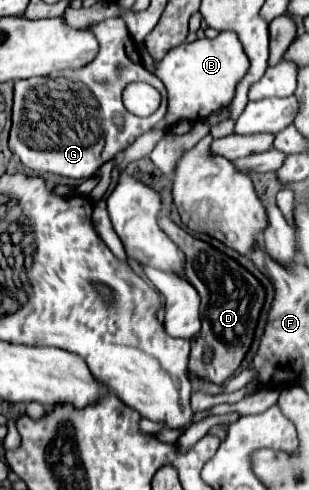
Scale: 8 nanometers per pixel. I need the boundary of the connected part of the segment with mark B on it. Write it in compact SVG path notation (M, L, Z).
M221 31L215 39L197 39L193 43L183 43L183 45L177 45L175 49L171 49L163 61L155 63L155 69L153 69L153 75L159 77L167 89L167 99L169 99L169 107L167 107L167 113L165 113L165 127L171 129L173 123L181 121L181 119L187 119L187 121L203 121L207 119L209 115L213 115L215 111L223 109L229 105L231 97L235 95L235 85L237 81L247 73L249 69L249 59L241 47L241 41L239 37L233 33L233 31Z

